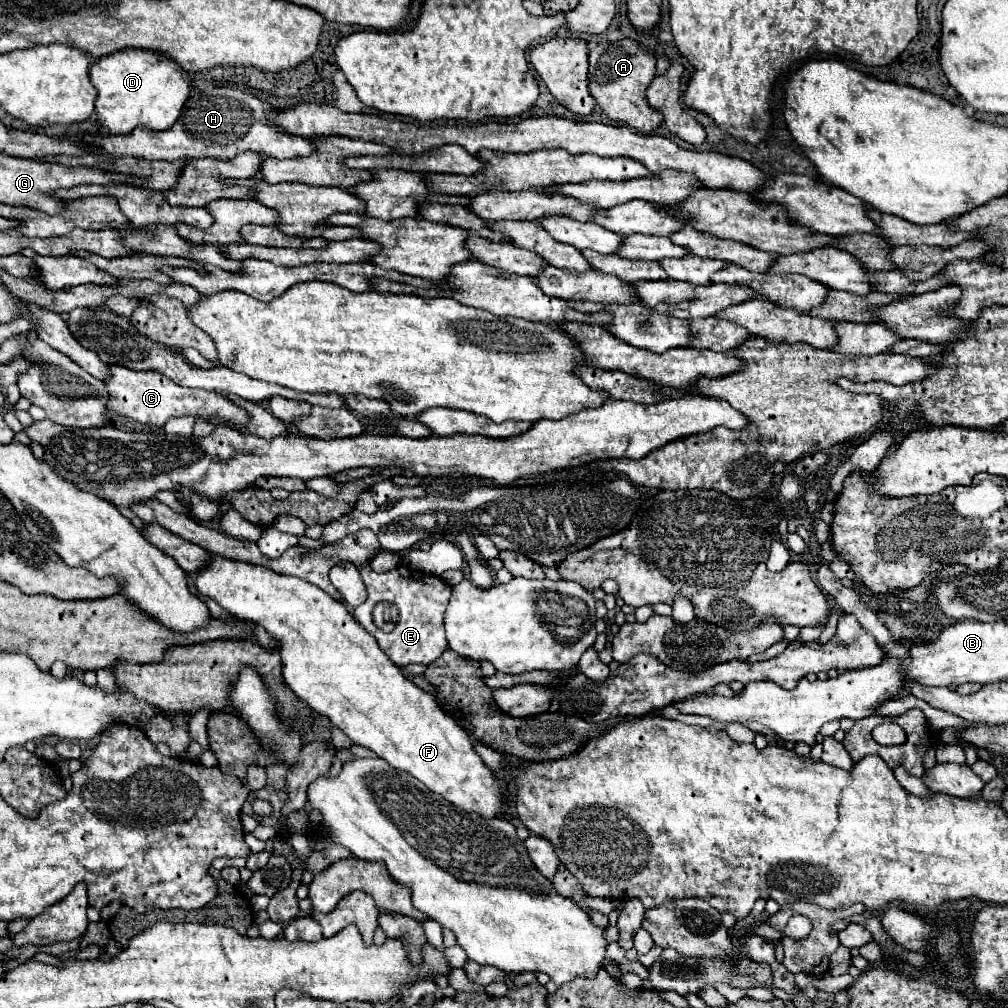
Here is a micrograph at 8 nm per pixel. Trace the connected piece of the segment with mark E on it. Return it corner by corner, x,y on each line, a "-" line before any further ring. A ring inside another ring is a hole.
366,564
360,568
360,574
368,590
368,600
354,610
354,618
376,638
378,646
382,646
396,666
434,662
448,648
444,610
450,600
450,584
408,566
378,574

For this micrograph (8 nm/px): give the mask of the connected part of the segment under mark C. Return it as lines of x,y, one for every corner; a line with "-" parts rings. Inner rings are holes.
110,366
110,378
104,384
108,390
106,410
128,416
140,424
162,428
172,416
200,416
200,418
218,416
232,422
234,426
244,426
248,420
242,408
222,398
220,394
208,392
208,390
182,388
158,372
134,372
134,370
128,370
126,366

